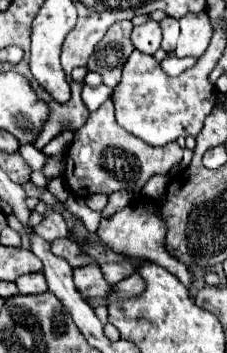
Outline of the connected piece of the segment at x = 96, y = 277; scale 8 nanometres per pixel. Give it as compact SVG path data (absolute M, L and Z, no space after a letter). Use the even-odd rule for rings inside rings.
M83 266L83 268L75 268L73 270L73 278L75 278L75 286L83 296L89 298L105 298L109 294L113 294L115 286L109 284L99 266Z

